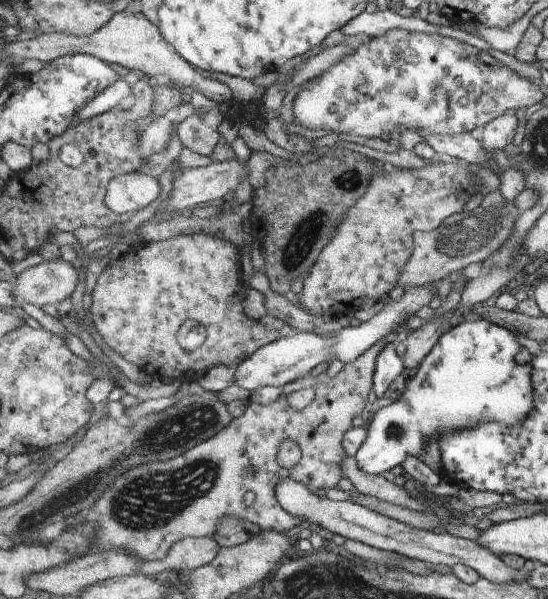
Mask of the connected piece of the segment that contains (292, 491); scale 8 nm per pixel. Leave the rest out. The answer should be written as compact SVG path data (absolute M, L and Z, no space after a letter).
M289 478L279 481L274 488L274 496L277 497L281 506L289 511L289 514L295 515L295 518L301 519L303 522L309 521L316 524L323 528L327 535L340 534L345 539L358 540L369 546L390 550L405 558L415 558L426 563L439 564L439 566L444 564L451 569L458 564L467 565L474 568L482 577L496 583L525 581L525 572L507 566L501 556L497 556L477 541L455 537L447 532L437 533L410 528L407 524L371 511L369 508L358 505L353 501L334 501L326 497L319 498L315 492L306 487L306 484L300 483L298 480Z

